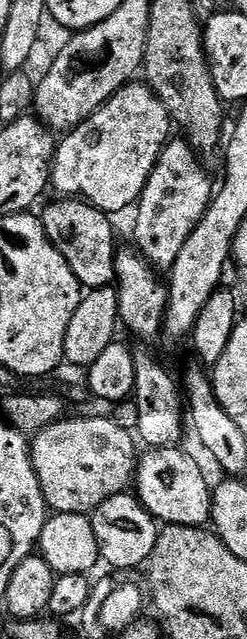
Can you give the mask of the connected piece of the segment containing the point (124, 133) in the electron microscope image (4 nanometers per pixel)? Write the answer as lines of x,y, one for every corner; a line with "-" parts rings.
137,80
130,81
108,98
83,124
68,131
65,138
56,143
51,167
51,186
61,196
68,196
89,203
104,214
116,216
120,210
136,207
143,188
159,160
161,150
170,141
171,119
160,96
148,84
140,86

